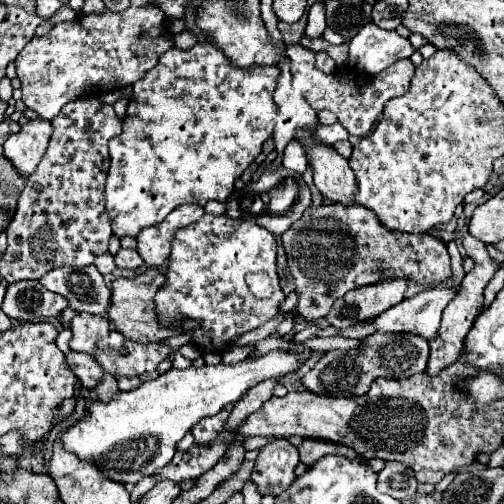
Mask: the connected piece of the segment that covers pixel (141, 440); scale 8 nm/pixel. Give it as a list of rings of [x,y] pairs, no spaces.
[[[272,350],[258,358],[244,358],[242,362],[236,362],[236,364],[220,362],[216,366],[200,366],[200,368],[190,366],[186,370],[172,368],[166,374],[158,376],[156,380],[142,382],[140,388],[136,388],[132,392],[118,392],[118,396],[108,404],[94,400],[90,406],[90,414],[86,418],[78,420],[74,426],[70,426],[62,434],[64,448],[68,452],[74,452],[76,456],[80,456],[82,460],[92,458],[96,462],[98,470],[104,472],[104,476],[108,476],[110,480],[116,480],[122,484],[136,484],[138,480],[154,474],[154,470],[166,466],[172,460],[172,456],[176,452],[176,444],[184,438],[186,432],[190,432],[190,428],[194,424],[198,424],[200,418],[212,416],[212,414],[220,412],[224,406],[238,402],[250,388],[254,388],[262,380],[282,378],[290,372],[296,372],[306,360],[312,358],[312,354],[314,352],[296,354],[296,352],[288,352],[288,350]]]

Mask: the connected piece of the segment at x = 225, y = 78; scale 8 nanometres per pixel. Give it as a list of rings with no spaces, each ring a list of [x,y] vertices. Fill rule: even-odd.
[[[198,42],[192,50],[184,52],[178,48],[172,48],[168,52],[164,52],[164,56],[160,56],[158,64],[146,72],[146,76],[142,80],[138,80],[132,88],[132,98],[128,102],[128,110],[126,110],[126,118],[122,120],[122,134],[118,138],[112,138],[108,142],[110,148],[110,170],[108,170],[108,180],[106,180],[106,212],[112,220],[112,232],[118,238],[124,236],[138,236],[142,228],[160,224],[174,208],[178,208],[180,204],[198,204],[204,206],[208,200],[218,200],[218,202],[226,202],[228,194],[234,188],[234,180],[250,166],[250,162],[254,162],[254,158],[262,152],[262,144],[264,140],[268,140],[272,136],[274,130],[274,116],[278,112],[278,106],[272,100],[274,88],[276,88],[276,78],[278,78],[278,68],[276,66],[254,66],[250,70],[240,70],[234,68],[228,58],[214,48],[210,42]]]

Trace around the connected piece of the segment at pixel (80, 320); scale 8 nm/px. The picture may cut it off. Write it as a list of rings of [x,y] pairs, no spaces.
[[[76,314],[70,322],[70,330],[72,330],[72,340],[68,346],[76,352],[94,354],[98,338],[110,334],[110,322],[104,316]]]

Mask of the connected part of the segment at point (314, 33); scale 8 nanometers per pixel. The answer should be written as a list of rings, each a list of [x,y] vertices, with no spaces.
[[[316,2],[308,10],[308,26],[306,26],[306,36],[308,38],[320,38],[322,32],[326,30],[326,16],[324,16],[324,4]]]

